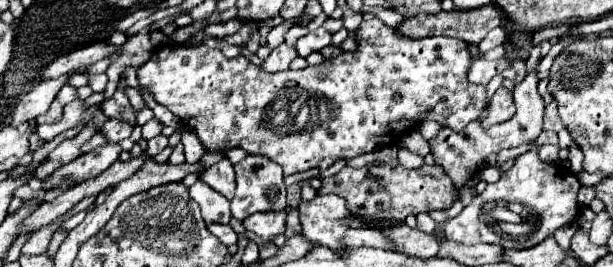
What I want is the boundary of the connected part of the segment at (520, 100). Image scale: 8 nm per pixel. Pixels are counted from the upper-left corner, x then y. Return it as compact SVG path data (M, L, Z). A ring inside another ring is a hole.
M532 70L514 88L516 114L508 122L494 124L488 130L484 130L480 126L480 122L474 120L460 132L450 130L450 128L440 128L440 132L430 140L430 152L432 152L434 160L436 160L436 164L442 166L444 172L452 178L454 188L462 188L474 174L478 174L478 170L482 166L486 166L486 158L490 154L498 154L502 148L516 148L516 146L522 146L522 144L530 144L530 142L534 142L538 138L538 134L542 132L544 102L542 102L536 88L538 88L538 76L536 76L536 70Z

